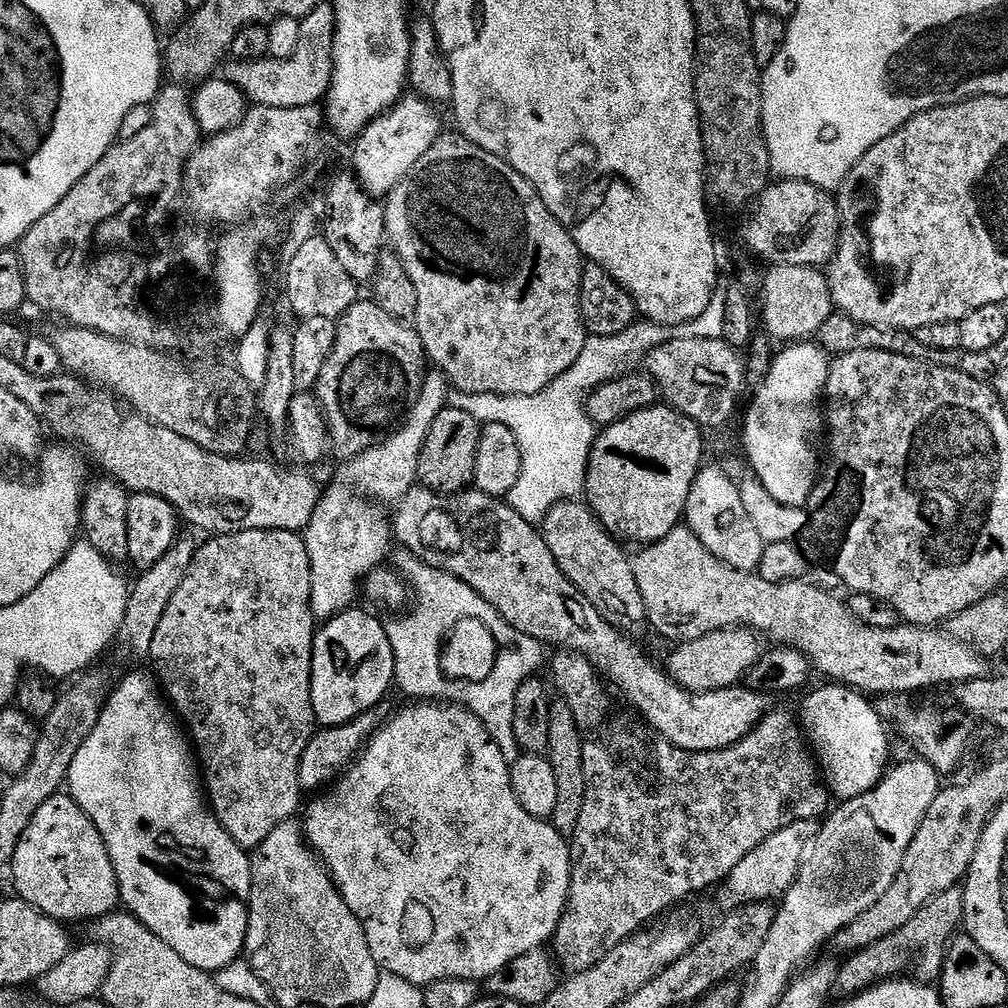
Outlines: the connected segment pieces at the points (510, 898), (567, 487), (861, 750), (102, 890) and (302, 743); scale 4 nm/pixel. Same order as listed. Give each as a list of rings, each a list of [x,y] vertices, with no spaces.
[[[455,702],[413,704],[416,705],[402,709],[381,732],[379,729],[367,741],[359,759],[335,781],[331,791],[324,794],[329,796],[313,802],[312,809],[308,812],[306,832],[313,845],[332,844],[336,840],[337,852],[330,853],[329,861],[327,860],[331,875],[338,881],[339,887],[354,905],[357,913],[365,917],[373,916],[374,919],[381,920],[386,927],[396,931],[397,942],[408,951],[400,952],[396,956],[397,962],[400,963],[398,972],[401,976],[419,986],[435,984],[437,980],[475,982],[479,976],[491,978],[496,973],[503,972],[515,960],[523,960],[526,954],[543,949],[547,945],[544,943],[555,934],[556,928],[558,932],[572,894],[574,852],[569,841],[568,844],[564,841],[564,836],[558,829],[551,828],[548,825],[551,823],[545,822],[541,817],[529,814],[518,802],[512,789],[510,761],[502,754],[496,739],[492,737],[483,720],[479,720],[467,708]]]
[[[629,323],[628,328],[613,336],[593,335],[585,342],[578,362],[574,362],[574,366],[570,366],[570,370],[566,370],[566,374],[562,374],[554,383],[546,386],[546,390],[542,390],[533,396],[495,396],[494,394],[470,396],[456,394],[451,397],[451,407],[468,411],[484,426],[504,424],[516,436],[524,458],[524,468],[521,470],[518,484],[514,486],[511,492],[510,503],[516,508],[518,514],[530,523],[539,525],[546,520],[552,508],[563,504],[564,501],[571,501],[573,498],[579,497],[579,492],[581,495],[585,491],[588,483],[588,461],[592,458],[592,448],[598,435],[597,425],[586,407],[586,401],[597,389],[610,383],[611,380],[617,379],[629,366],[639,365],[636,364],[639,360],[641,363],[649,352],[653,352],[655,348],[665,343],[666,335],[664,336],[664,331],[666,331],[666,328],[663,323],[643,323]]]
[[[828,682],[825,688],[812,692],[804,704],[802,727],[818,757],[822,772],[832,772],[836,790],[831,795],[843,802],[866,795],[876,788],[890,768],[888,762],[888,732],[877,709],[864,708],[848,691],[840,692],[843,683]]]
[[[57,794],[42,802],[34,814],[30,826],[18,842],[10,871],[16,879],[17,897],[36,905],[40,911],[53,920],[88,920],[91,916],[103,918],[115,911],[121,903],[120,879],[116,876],[116,867],[112,865],[112,855],[108,853],[108,842],[103,831],[96,829],[97,821],[87,816],[73,800],[71,795]]]
[[[246,530],[228,536],[217,535],[209,544],[199,545],[193,565],[185,581],[174,594],[165,616],[152,639],[151,659],[156,659],[155,675],[163,691],[190,729],[191,739],[202,761],[206,777],[206,792],[210,797],[214,815],[220,825],[245,849],[255,849],[279,824],[291,821],[300,808],[300,759],[318,728],[316,712],[312,709],[312,649],[316,642],[318,621],[312,614],[312,559],[307,539],[299,532],[286,530]]]

